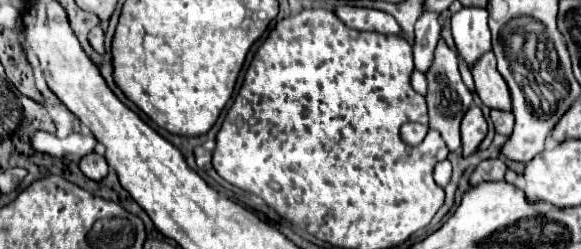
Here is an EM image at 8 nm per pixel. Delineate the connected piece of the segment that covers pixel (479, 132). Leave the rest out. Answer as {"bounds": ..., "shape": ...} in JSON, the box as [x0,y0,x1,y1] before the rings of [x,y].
{"bounds":[460,106,488,156],"shape":[[[472,106],[464,118],[462,118],[462,124],[460,124],[460,136],[462,136],[462,154],[464,156],[470,156],[478,144],[484,140],[488,132],[488,126],[486,126],[486,120],[480,112],[478,106]]]}

